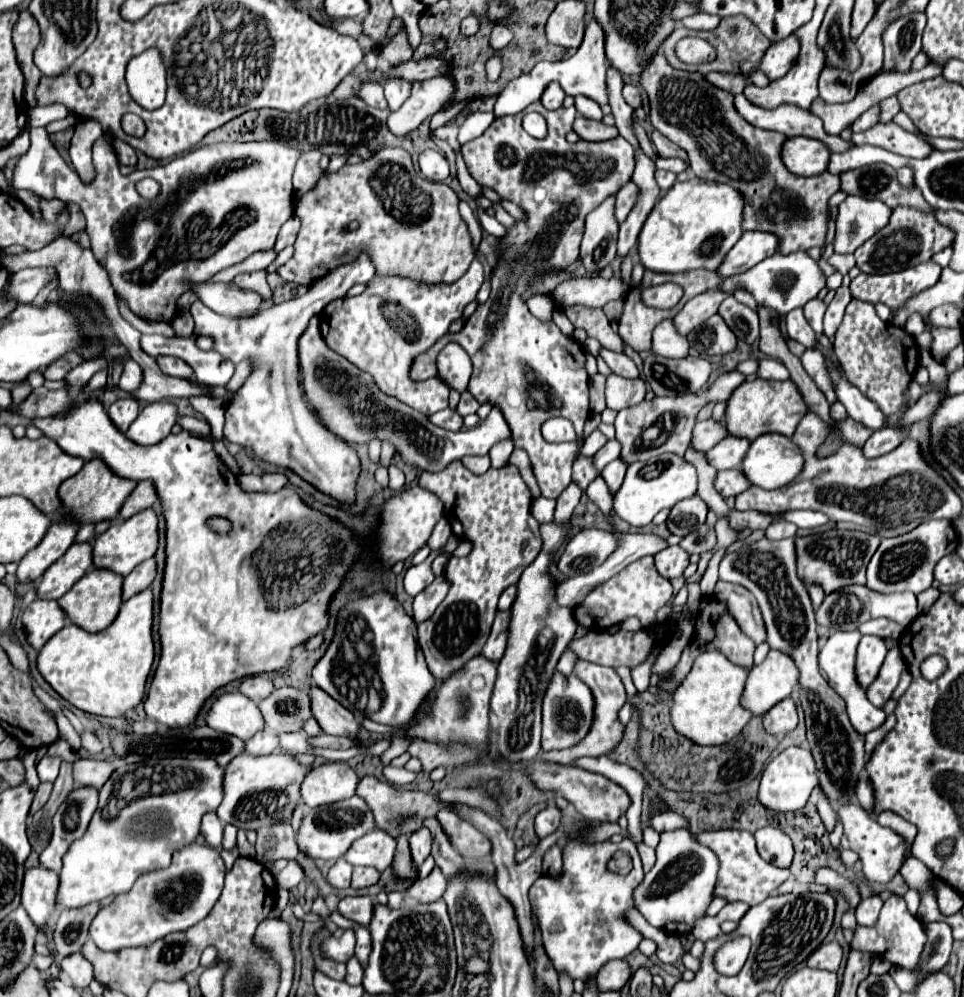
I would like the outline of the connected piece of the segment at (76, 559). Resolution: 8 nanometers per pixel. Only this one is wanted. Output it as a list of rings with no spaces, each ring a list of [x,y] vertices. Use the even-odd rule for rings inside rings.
[[[73,543],[67,553],[57,559],[41,577],[37,587],[39,599],[59,599],[65,595],[93,565],[89,543]]]

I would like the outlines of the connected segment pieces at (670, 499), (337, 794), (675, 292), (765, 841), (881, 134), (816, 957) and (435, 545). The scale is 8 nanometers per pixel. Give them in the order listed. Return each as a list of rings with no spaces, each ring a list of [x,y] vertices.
[[[659,455],[655,463],[637,461],[629,465],[623,485],[613,495],[613,511],[633,527],[645,527],[663,507],[673,507],[681,499],[697,493],[697,471],[691,463],[677,455]]]
[[[323,763],[305,773],[301,797],[309,807],[335,803],[355,795],[357,775],[347,763]]]
[[[672,282],[656,287],[645,287],[641,293],[643,293],[641,299],[647,303],[647,307],[655,307],[655,309],[671,309],[683,297],[683,289]]]
[[[763,827],[755,833],[759,855],[777,867],[789,867],[793,859],[793,843],[791,839],[775,827]]]
[[[887,121],[887,123],[877,123],[875,127],[863,131],[863,133],[853,133],[853,143],[855,145],[877,145],[883,147],[891,153],[899,153],[899,155],[909,155],[909,157],[925,157],[931,153],[931,147],[917,139],[915,135],[907,133],[905,129],[901,129],[897,123]]]
[[[829,941],[829,943],[823,943],[819,945],[811,957],[807,959],[807,965],[809,967],[815,967],[815,969],[827,969],[827,971],[837,971],[839,965],[843,961],[843,951],[839,947],[837,941]]]
[[[441,519],[441,521],[435,525],[435,529],[433,529],[427,545],[429,545],[431,549],[439,549],[439,547],[445,545],[445,541],[449,539],[449,535],[451,535],[451,525],[449,525],[447,519]]]

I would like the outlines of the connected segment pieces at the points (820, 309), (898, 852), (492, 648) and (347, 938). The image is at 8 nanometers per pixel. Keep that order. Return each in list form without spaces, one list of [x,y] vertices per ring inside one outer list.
[[[813,299],[803,307],[803,311],[805,311],[805,317],[807,317],[809,325],[813,327],[813,331],[817,335],[821,335],[823,333],[823,315],[827,311],[827,303],[823,299]]]
[[[847,801],[841,807],[837,807],[837,815],[845,827],[845,833],[841,837],[841,847],[857,851],[861,863],[863,863],[863,873],[867,881],[871,883],[887,883],[893,879],[895,873],[899,873],[899,867],[905,861],[905,841],[889,831],[887,827],[881,827],[875,817],[871,817],[859,803]]]
[[[499,611],[493,623],[493,631],[481,651],[483,657],[487,657],[489,661],[499,661],[503,651],[505,651],[505,639],[507,639],[507,623],[509,623],[509,613],[507,611]]]
[[[345,931],[339,939],[331,935],[329,939],[323,939],[323,943],[321,943],[321,955],[325,955],[325,959],[333,959],[339,963],[345,963],[347,959],[351,959],[353,949],[355,949],[353,931]]]

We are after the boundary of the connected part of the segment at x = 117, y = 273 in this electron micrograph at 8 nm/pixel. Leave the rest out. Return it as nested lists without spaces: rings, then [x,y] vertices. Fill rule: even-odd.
[[[43,127],[29,129],[31,147],[19,159],[15,167],[13,187],[31,189],[43,199],[61,199],[64,203],[77,203],[85,213],[86,227],[91,242],[91,250],[97,261],[109,273],[111,285],[121,301],[127,303],[131,313],[149,323],[171,323],[177,315],[175,301],[191,289],[191,285],[209,281],[215,273],[245,261],[249,255],[265,249],[273,249],[281,225],[293,215],[295,199],[291,175],[295,169],[301,151],[287,147],[279,141],[261,141],[261,143],[241,143],[231,145],[221,155],[221,143],[199,147],[189,155],[177,157],[167,165],[159,165],[145,171],[135,171],[131,175],[119,173],[119,159],[115,149],[105,137],[99,137],[93,143],[93,163],[97,169],[97,179],[89,185],[83,185],[79,175],[61,159],[55,147],[49,141],[49,135]],[[151,177],[161,185],[161,191],[155,199],[145,199],[137,193],[137,181]]]

